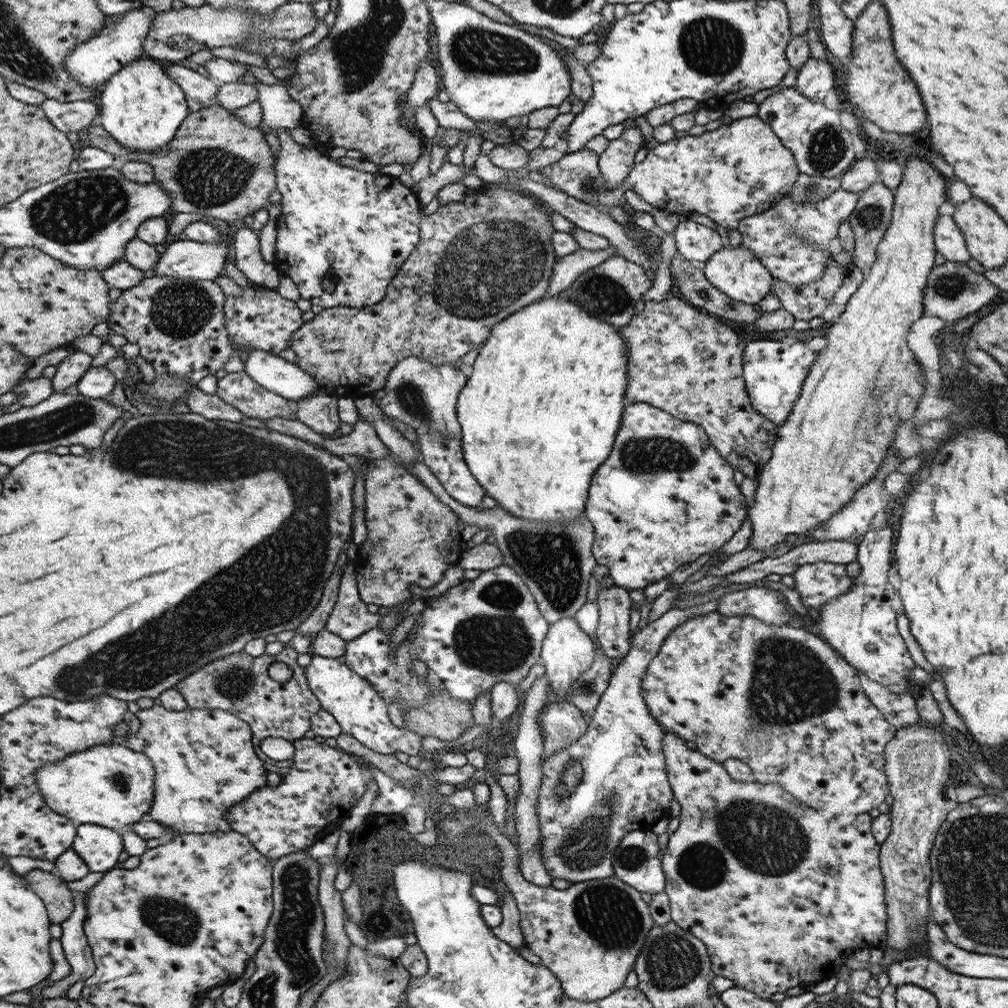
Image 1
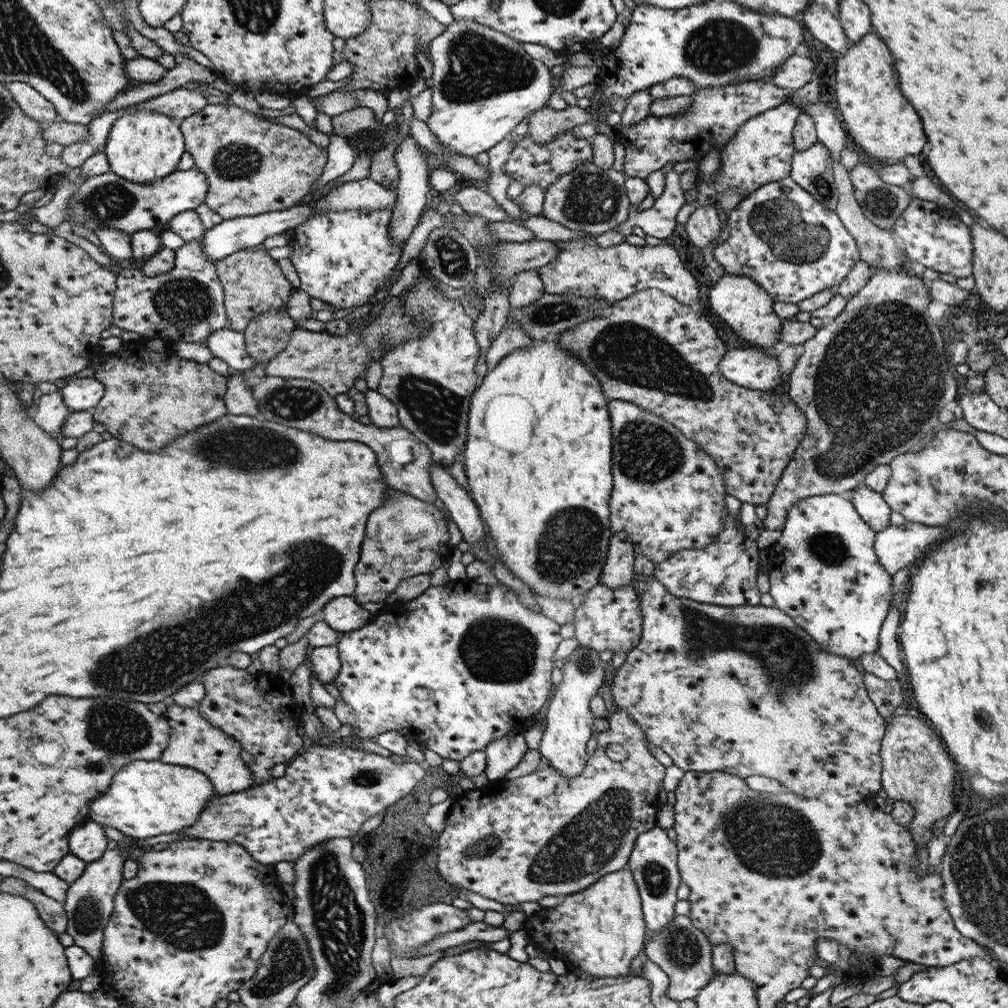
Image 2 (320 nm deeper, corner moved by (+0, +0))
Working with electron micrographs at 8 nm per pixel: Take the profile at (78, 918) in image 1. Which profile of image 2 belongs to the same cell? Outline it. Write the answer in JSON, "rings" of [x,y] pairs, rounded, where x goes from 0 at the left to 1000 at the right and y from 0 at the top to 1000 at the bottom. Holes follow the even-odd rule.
{"rings":[[[115,840],[105,843],[97,853],[86,856],[81,869],[68,878],[65,893],[63,895],[68,911],[66,926],[71,929],[74,938],[86,942],[93,952],[96,952],[102,943],[102,925],[109,913],[115,886],[123,872],[122,861],[127,852],[125,849],[128,849],[125,844],[121,845]]]}

